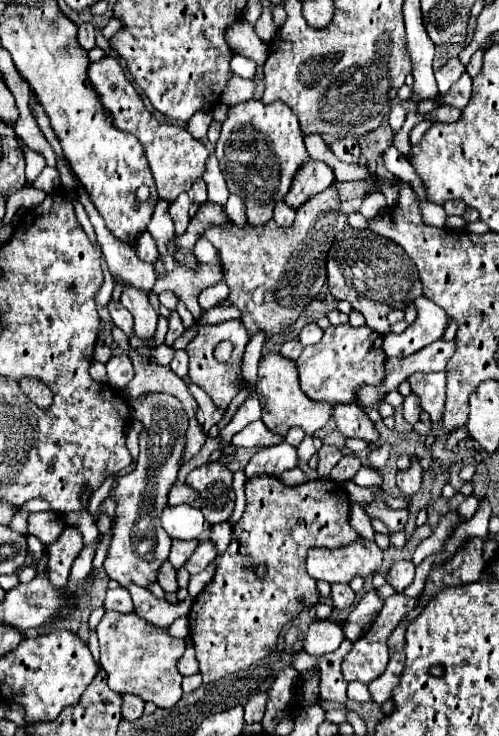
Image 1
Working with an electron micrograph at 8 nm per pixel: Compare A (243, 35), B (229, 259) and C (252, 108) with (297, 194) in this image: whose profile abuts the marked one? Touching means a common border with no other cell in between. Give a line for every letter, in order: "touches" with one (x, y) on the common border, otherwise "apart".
A: apart
B: touches (313, 196)
C: touches (293, 176)

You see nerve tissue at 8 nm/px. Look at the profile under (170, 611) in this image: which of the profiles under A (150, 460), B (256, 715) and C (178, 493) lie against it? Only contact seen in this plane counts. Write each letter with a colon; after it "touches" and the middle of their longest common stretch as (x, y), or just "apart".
A: touches (137, 585)
B: apart
C: apart

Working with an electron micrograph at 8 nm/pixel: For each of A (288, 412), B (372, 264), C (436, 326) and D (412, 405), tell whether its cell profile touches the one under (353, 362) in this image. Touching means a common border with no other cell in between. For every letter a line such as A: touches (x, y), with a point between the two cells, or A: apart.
A: touches (302, 389)
B: touches (373, 330)
C: touches (383, 348)
D: apart

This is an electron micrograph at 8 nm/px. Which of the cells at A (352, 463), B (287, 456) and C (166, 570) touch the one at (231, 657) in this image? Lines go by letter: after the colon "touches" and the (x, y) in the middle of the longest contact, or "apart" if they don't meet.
A: touches (335, 481)
B: touches (264, 473)
C: apart

